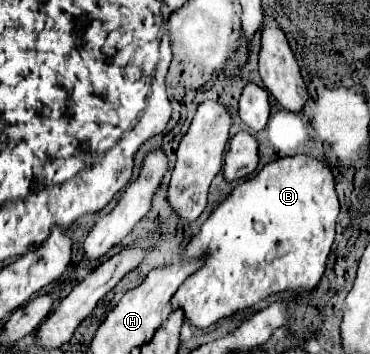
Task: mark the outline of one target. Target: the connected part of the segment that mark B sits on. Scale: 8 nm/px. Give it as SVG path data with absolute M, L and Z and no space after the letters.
M296 154L296 156L286 156L286 158L278 158L278 160L272 160L268 162L256 176L244 180L242 184L238 184L232 194L208 216L208 220L202 224L202 230L198 236L192 238L192 242L188 244L186 248L186 256L192 258L192 256L202 256L204 252L208 254L208 260L200 266L198 272L194 272L180 288L178 292L174 294L172 298L172 308L184 308L184 314L186 318L194 324L194 326L200 326L200 328L206 328L214 322L218 322L220 318L224 316L232 316L236 310L242 310L242 308L248 308L248 306L254 306L258 304L262 298L266 298L268 294L274 294L274 292L284 292L284 290L292 290L292 292L306 292L306 290L312 290L322 274L324 274L324 264L326 264L326 256L330 252L330 246L334 242L334 224L336 224L336 216L338 216L338 196L336 196L336 178L332 174L332 168L328 168L328 160L324 158L316 158L316 156L304 156L304 154Z

